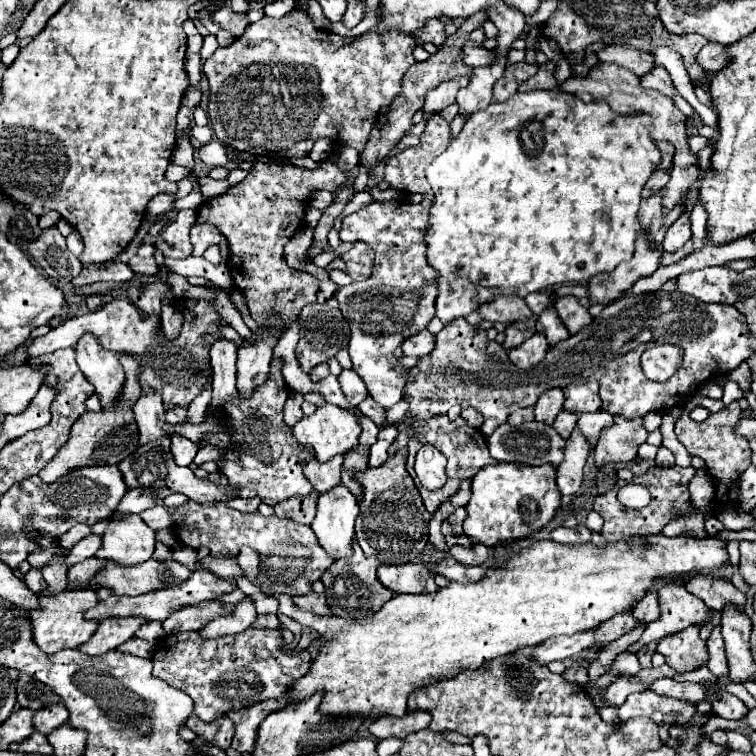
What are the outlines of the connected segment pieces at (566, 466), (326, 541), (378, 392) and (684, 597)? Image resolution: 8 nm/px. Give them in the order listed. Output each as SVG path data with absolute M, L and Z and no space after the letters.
M576 427L566 441L564 461L558 465L558 489L562 495L576 495L580 493L582 485L582 469L590 455L588 439Z
M336 485L318 497L318 511L312 521L312 531L332 559L352 555L356 517L358 501L344 485Z
M372 201L370 205L362 207L360 211L348 215L342 219L342 227L339 237L342 241L364 241L374 249L374 255L378 263L374 263L372 275L366 281L354 281L346 287L338 287L334 297L340 303L340 311L350 323L350 357L354 363L354 371L362 377L362 381L368 387L368 393L374 397L376 403L380 403L384 409L390 409L402 399L404 385L406 385L406 369L398 363L402 357L402 341L424 331L430 319L434 317L434 301L436 301L436 269L428 265L426 257L426 241L424 233L428 231L430 221L430 207L428 205L414 205L414 203L402 203L402 201Z
M664 581L658 589L658 601L660 617L646 625L642 639L630 645L628 651L636 653L642 645L660 641L662 637L678 633L688 625L702 625L708 617L708 607L704 605L704 601L688 593L678 581Z

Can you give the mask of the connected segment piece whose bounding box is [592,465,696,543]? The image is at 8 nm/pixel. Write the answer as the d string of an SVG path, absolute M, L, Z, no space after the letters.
M674 465L674 467L654 467L646 475L634 477L634 483L644 485L650 491L650 495L652 495L650 505L646 505L644 509L626 509L622 503L618 503L618 497L616 497L618 487L614 487L612 491L608 491L606 495L596 497L596 501L592 503L592 507L604 519L602 535L606 537L606 541L616 543L616 541L622 541L622 539L630 539L634 535L656 535L672 519L688 515L690 509L692 509L688 485L690 485L690 481L692 481L694 475L696 475L696 469L692 465L686 467L686 469Z

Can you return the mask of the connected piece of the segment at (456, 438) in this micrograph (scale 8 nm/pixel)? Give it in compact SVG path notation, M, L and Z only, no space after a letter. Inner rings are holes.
M440 415L440 417L432 417L432 419L428 419L428 421L410 421L410 417L406 417L402 423L398 423L398 427L402 427L402 429L400 429L400 431L402 431L402 437L400 437L400 439L398 439L398 437L394 439L394 443L390 445L390 451L396 451L396 449L400 449L400 447L408 447L408 473L414 477L414 483L416 483L416 487L420 489L422 501L424 501L424 505L426 505L426 509L428 509L430 513L436 513L438 505L440 505L442 501L446 501L446 499L458 489L460 479L464 479L464 477L474 477L482 467L494 463L492 457L490 457L490 453L488 453L488 445L486 445L484 435L482 435L478 429L468 427L464 419L450 421L446 415ZM410 425L412 425L412 429L414 429L414 435L408 433L408 427L410 427ZM426 443L434 445L436 449L440 449L440 451L448 457L448 465L446 465L448 481L446 481L446 485L440 487L438 491L422 491L420 481L416 479L414 467L412 467L412 463L410 463L410 459L414 459L416 451L418 451L422 445L426 445Z

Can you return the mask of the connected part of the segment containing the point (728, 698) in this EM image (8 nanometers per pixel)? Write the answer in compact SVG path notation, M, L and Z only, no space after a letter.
M724 689L716 691L716 699L712 703L712 709L714 709L714 713L718 713L724 719L740 719L748 713L746 703Z

